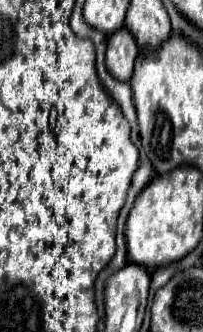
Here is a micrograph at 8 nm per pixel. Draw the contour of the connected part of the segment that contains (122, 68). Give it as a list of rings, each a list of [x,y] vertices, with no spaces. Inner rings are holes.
[[[122,29],[108,37],[108,51],[106,51],[106,67],[110,75],[122,79],[124,83],[130,81],[130,73],[134,73],[134,59],[138,57],[138,45],[130,31]]]

